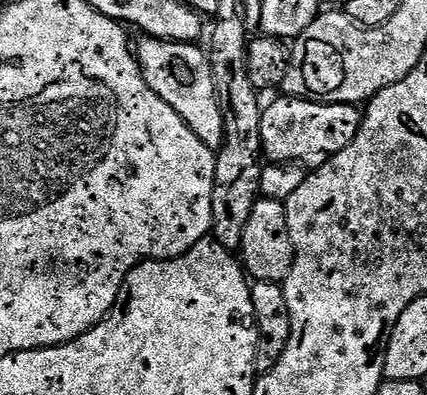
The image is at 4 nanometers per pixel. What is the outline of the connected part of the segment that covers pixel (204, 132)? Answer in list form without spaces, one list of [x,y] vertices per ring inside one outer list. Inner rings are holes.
[[[143,37],[140,40],[140,43],[137,43],[137,58],[143,79],[149,85],[149,89],[153,89],[153,93],[157,93],[157,97],[161,97],[161,101],[165,101],[165,105],[172,107],[181,117],[181,121],[185,121],[185,125],[189,125],[189,129],[193,129],[193,133],[197,133],[197,137],[201,137],[205,146],[212,149],[222,147],[223,118],[221,117],[219,102],[215,96],[208,52],[204,48],[202,51],[202,46],[193,43],[174,43],[168,39],[153,39],[150,37]]]

